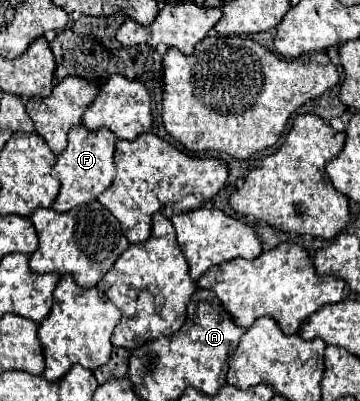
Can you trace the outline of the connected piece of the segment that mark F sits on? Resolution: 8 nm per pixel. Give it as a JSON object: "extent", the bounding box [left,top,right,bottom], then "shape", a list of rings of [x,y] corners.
{"extent":[53,124,115,212],"shape":[[[83,124],[73,126],[69,132],[69,144],[67,148],[57,156],[57,162],[53,166],[55,176],[61,182],[59,196],[53,204],[53,210],[57,212],[67,212],[79,204],[89,204],[93,202],[107,186],[111,186],[115,178],[115,164],[113,164],[113,152],[115,152],[115,134],[109,130],[95,130],[87,132]]]}

